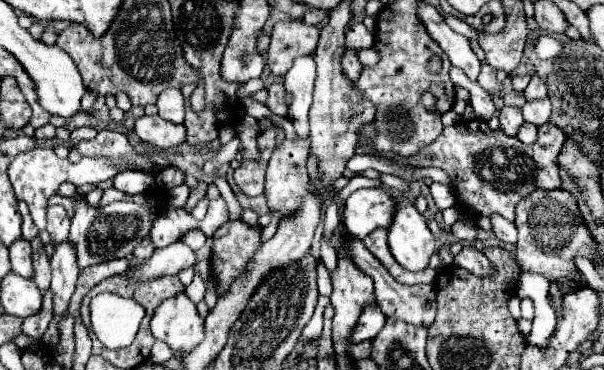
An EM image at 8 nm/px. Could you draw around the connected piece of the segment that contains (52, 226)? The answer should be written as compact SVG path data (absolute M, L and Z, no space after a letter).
M61 205L47 209L47 231L51 233L51 243L56 245L65 241L69 235L71 219Z

